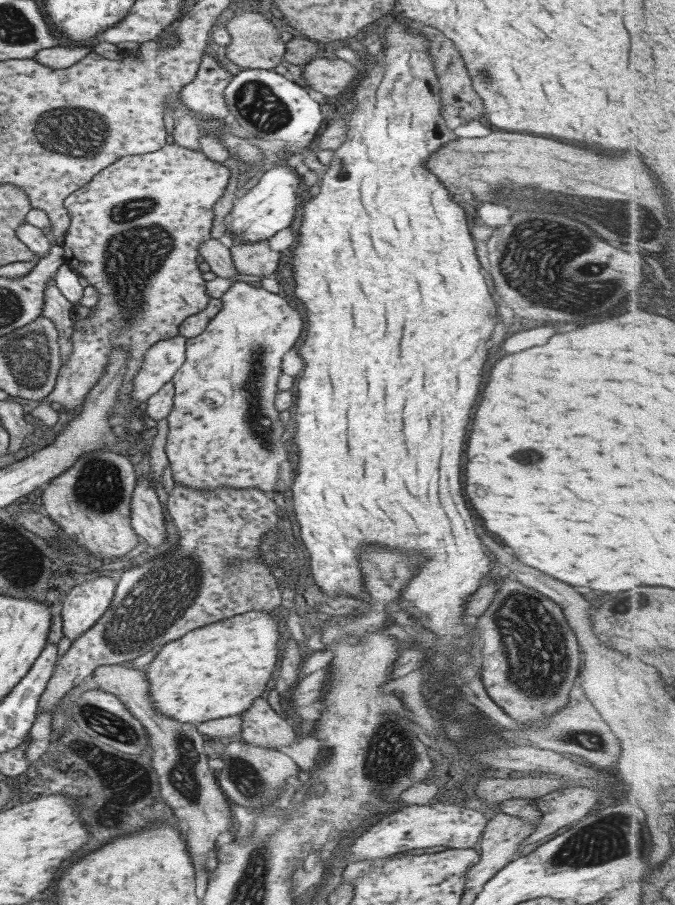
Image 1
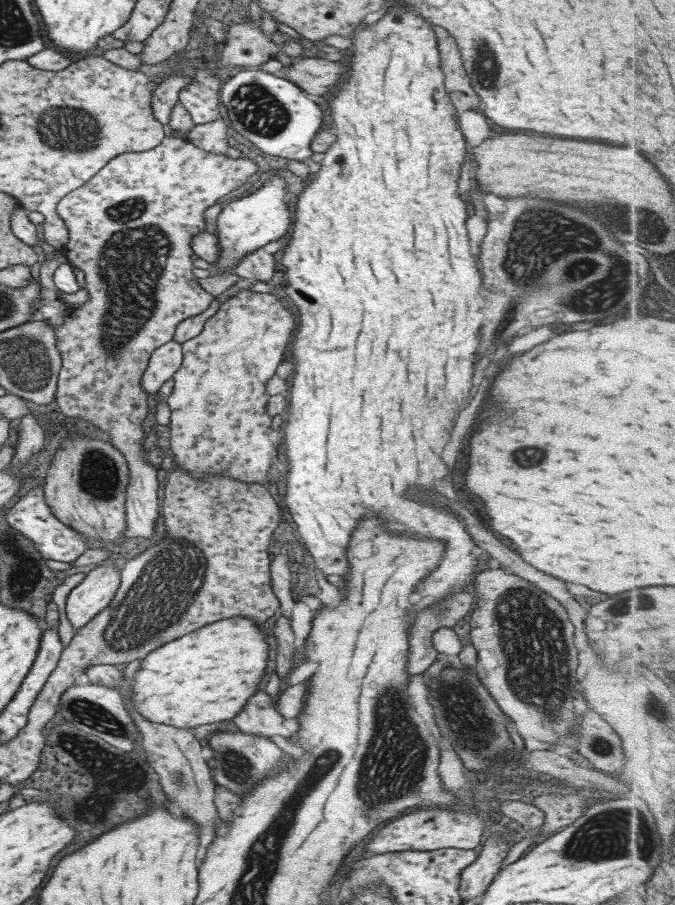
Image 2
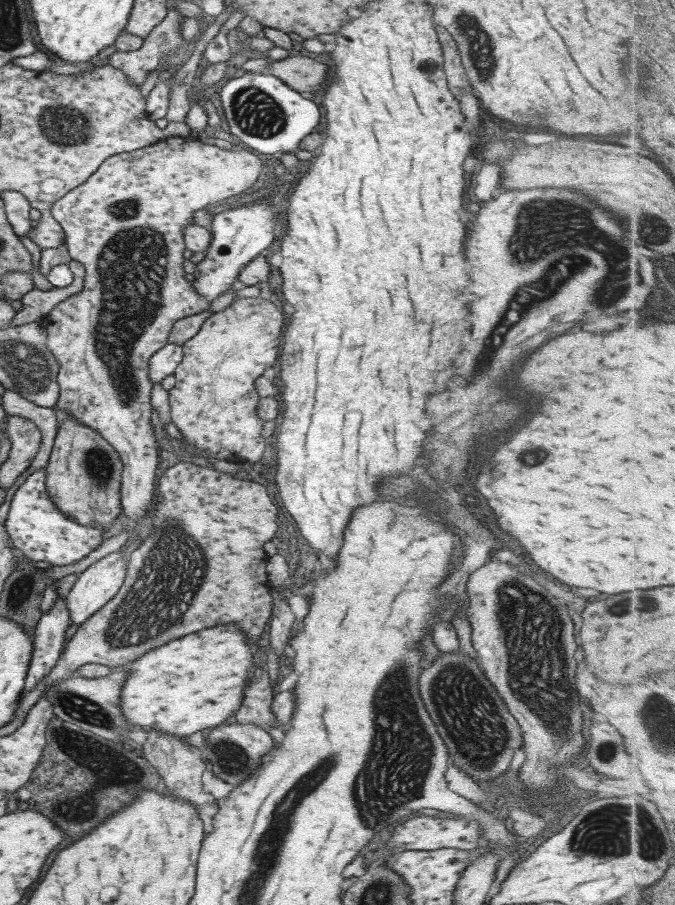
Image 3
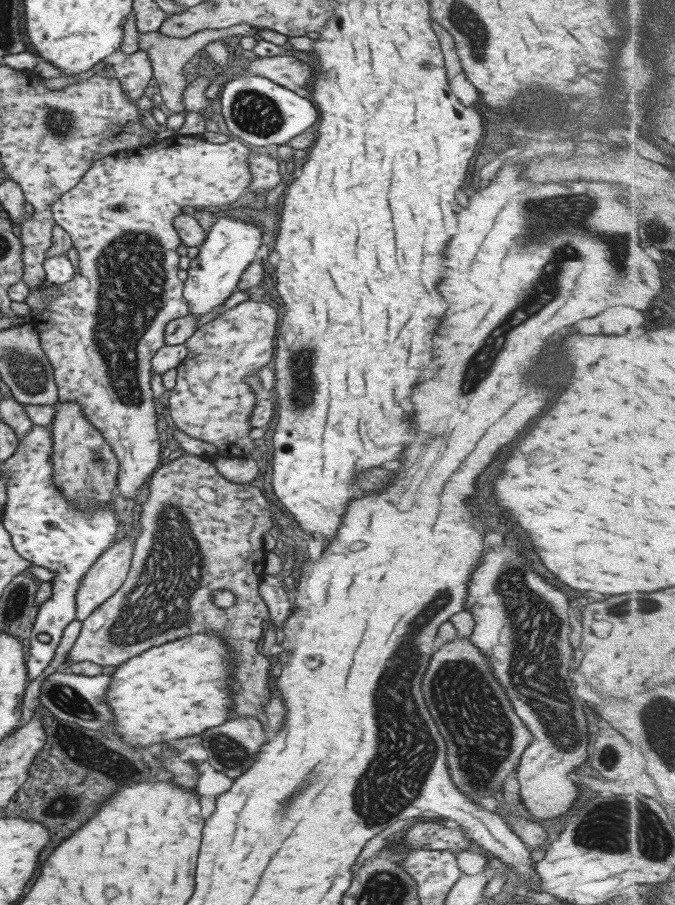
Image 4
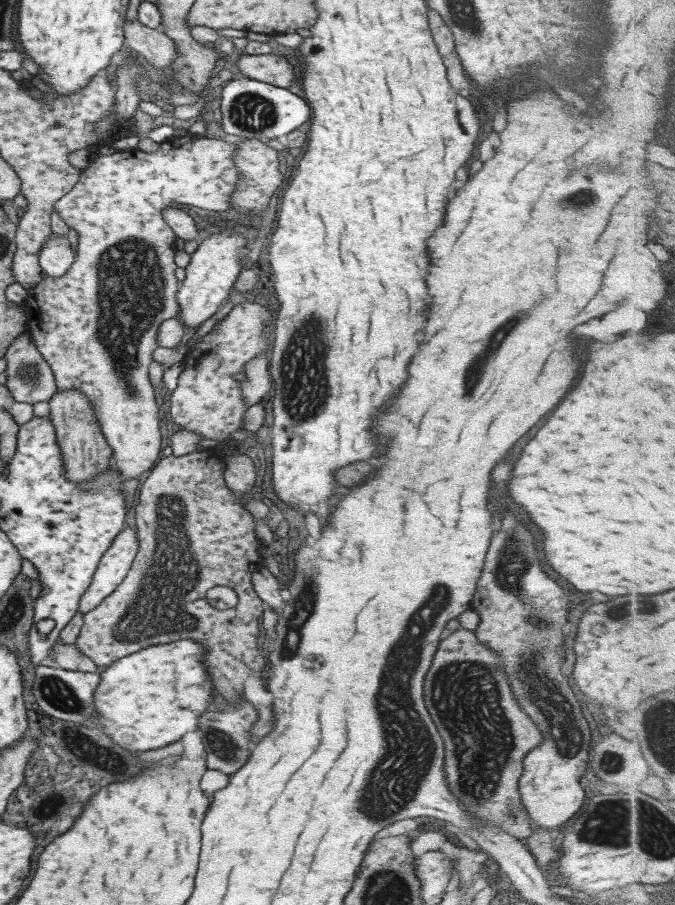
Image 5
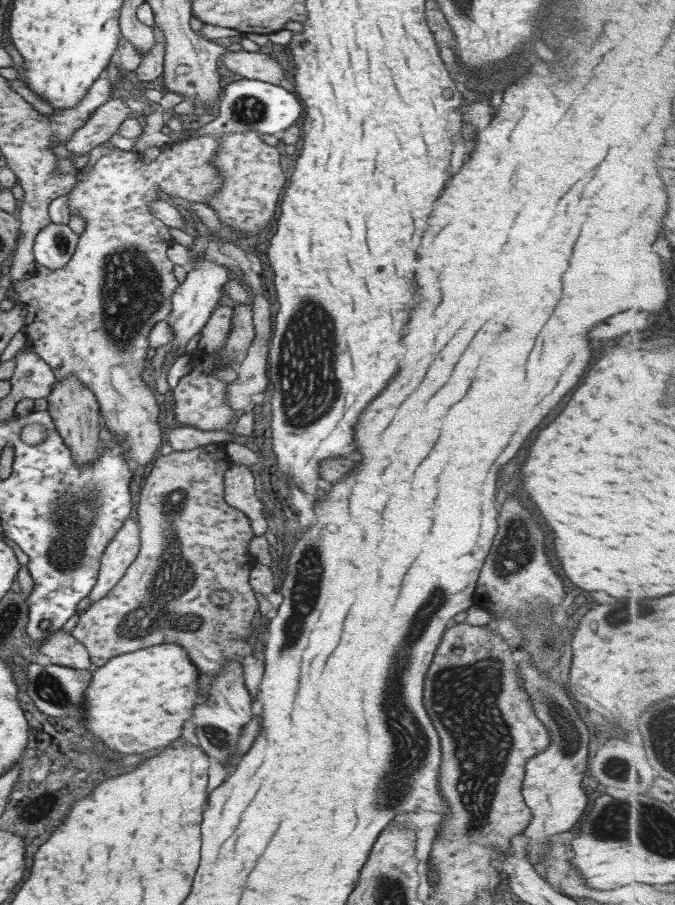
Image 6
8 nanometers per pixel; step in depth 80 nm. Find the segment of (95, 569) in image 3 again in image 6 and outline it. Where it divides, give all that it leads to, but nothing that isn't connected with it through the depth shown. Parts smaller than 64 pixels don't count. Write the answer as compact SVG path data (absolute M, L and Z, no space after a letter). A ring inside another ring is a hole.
M135 518L123 521L105 547L100 558L100 567L95 584L89 591L90 604L105 596L114 584L124 575L125 569L133 562L139 550L139 527Z

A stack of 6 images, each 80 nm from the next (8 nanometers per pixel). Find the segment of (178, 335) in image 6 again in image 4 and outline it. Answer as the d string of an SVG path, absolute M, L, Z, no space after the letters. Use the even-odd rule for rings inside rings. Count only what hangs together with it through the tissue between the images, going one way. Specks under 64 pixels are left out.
M217 217L198 246L197 255L189 261L183 282L182 297L188 306L188 314L193 316L200 317L211 312L236 290L241 273L253 260L255 250L264 243L259 227L233 218Z

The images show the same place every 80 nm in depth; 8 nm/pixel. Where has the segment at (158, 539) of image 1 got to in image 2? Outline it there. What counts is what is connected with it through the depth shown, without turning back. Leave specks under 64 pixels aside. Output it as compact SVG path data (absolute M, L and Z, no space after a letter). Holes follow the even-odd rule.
M163 136L162 141L156 148L145 150L145 152L125 152L119 153L115 158L111 158L101 170L99 170L88 182L83 186L77 188L75 191L69 192L66 196L59 199L55 205L57 216L65 223L67 229L68 240L62 246L64 257L71 267L78 268L83 271L85 279L85 291L88 294L87 301L82 304L68 305L62 312L62 323L59 326L54 326L54 348L58 351L60 357L60 369L58 372L54 400L57 402L59 414L65 417L75 417L79 420L91 423L94 427L99 428L103 432L108 433L110 444L113 445L124 457L128 468L128 481L125 487L124 513L126 529L123 536L127 536L127 541L134 541L142 538L149 538L153 532L153 525L159 510L159 503L157 503L157 490L159 490L158 472L153 465L145 459L143 455L143 433L141 423L147 414L149 408L149 394L142 391L141 377L145 370L148 358L151 352L158 346L165 344L172 340L172 336L178 322L201 314L211 300L214 299L203 288L199 287L196 278L191 274L191 254L193 253L190 247L190 238L197 233L202 233L205 228L203 219L203 212L212 204L215 204L221 196L233 192L236 188L245 184L255 172L257 172L257 164L249 158L227 158L226 155L217 156L215 153L205 152L201 148L196 148L190 141L185 141L182 138Z

